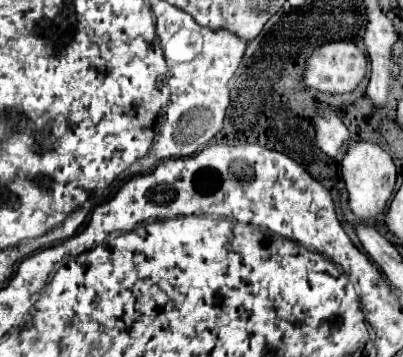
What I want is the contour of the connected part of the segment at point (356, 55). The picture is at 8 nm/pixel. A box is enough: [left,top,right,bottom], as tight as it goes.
[302,42,368,94]

